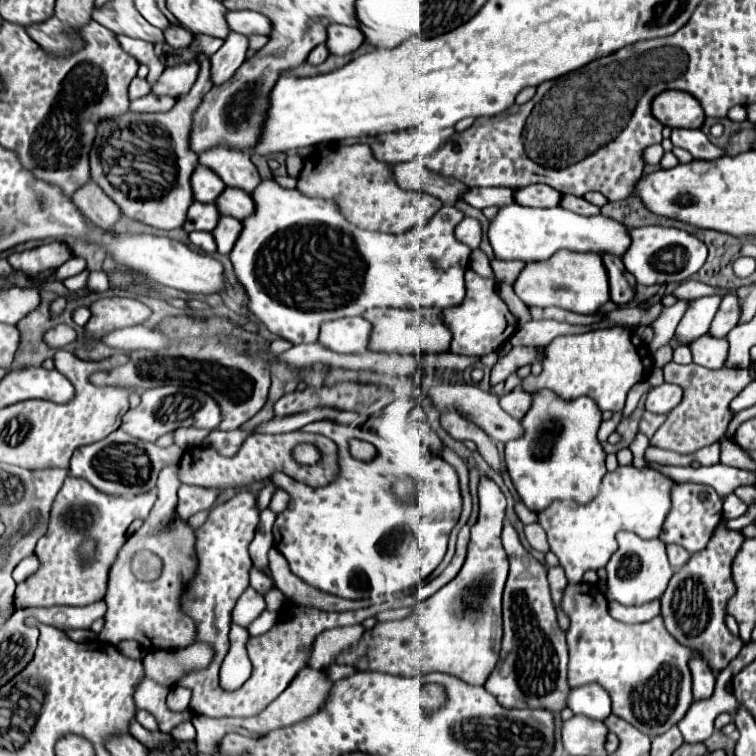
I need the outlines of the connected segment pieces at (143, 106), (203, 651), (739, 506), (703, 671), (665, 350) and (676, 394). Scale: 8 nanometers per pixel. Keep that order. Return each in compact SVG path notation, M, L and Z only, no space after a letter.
M149 93L149 95L141 97L141 99L131 101L129 111L133 111L133 113L165 113L173 105L175 105L173 97L157 97L157 95Z
M197 641L185 649L177 649L171 653L165 653L165 651L147 653L143 659L145 675L171 689L175 687L175 683L181 681L185 673L207 669L213 661L213 655L215 655L215 649L207 641Z
M729 495L723 503L723 515L727 519L735 519L739 515L743 515L747 511L747 505L737 497L737 495Z
M693 659L689 663L693 673L693 697L695 699L709 699L715 689L715 675L709 671L709 665L701 659Z
M665 345L665 347L661 347L661 349L657 349L655 353L653 353L653 363L655 363L655 367L665 367L667 363L671 363L673 361L673 349L669 347L669 345Z
M663 383L649 391L645 407L651 413L669 413L673 407L677 407L677 403L681 403L681 395L683 395L681 387Z

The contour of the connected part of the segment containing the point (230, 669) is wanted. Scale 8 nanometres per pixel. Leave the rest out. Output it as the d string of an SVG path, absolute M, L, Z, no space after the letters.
M231 625L229 639L231 639L231 649L221 665L219 678L223 689L233 691L241 687L250 677L252 664L245 651L247 641L249 641L247 629L239 625Z

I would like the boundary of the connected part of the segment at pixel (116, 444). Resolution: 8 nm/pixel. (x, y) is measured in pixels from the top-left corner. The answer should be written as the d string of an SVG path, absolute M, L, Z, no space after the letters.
M117 429L109 437L79 447L71 459L69 475L81 477L89 481L95 489L107 493L107 495L125 495L125 493L145 493L149 489L155 489L157 475L163 467L171 465L175 459L179 459L183 451L177 445L171 447L157 447L155 443L141 441L137 437L127 435L125 431Z

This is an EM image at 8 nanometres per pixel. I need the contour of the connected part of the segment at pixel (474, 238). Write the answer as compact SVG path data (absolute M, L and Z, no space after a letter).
M465 217L465 219L457 225L457 229L455 229L455 237L457 237L461 243L469 245L471 249L477 249L477 247L479 247L481 235L483 235L481 223L479 223L477 219L473 219L473 217Z

